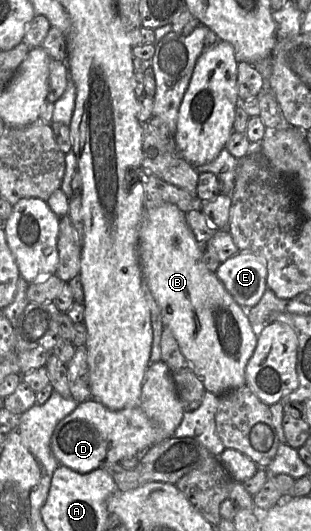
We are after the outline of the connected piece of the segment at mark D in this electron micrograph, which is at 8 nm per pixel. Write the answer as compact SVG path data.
M89 399L77 407L56 426L51 437L51 452L60 465L79 473L103 469L124 458L140 456L158 441L158 431L140 406L110 410Z

